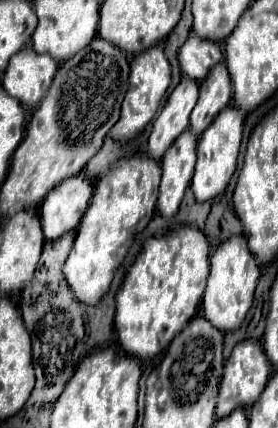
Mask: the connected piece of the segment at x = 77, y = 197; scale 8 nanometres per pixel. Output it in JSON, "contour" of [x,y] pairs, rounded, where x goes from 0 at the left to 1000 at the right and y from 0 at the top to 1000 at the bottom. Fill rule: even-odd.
{"contour":[[[299,400],[183,442],[183,451],[147,479],[147,521],[162,558],[191,563],[227,544],[270,540],[327,460],[335,428],[327,414]]]}

